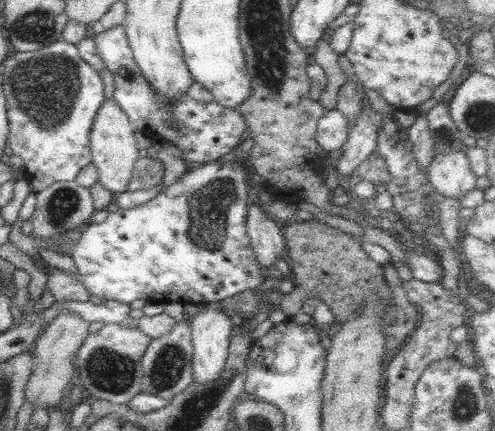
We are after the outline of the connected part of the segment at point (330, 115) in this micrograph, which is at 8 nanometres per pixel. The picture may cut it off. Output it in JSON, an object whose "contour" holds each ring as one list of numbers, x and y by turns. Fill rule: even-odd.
{"contour":[[338,109,327,111,319,118,316,140,323,150,332,152,340,149,346,142,349,133,350,120]]}

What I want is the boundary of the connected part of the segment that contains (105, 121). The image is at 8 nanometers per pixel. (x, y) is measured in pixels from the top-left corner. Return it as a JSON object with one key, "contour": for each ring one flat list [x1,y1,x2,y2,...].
{"contour":[[106,98,93,118,90,139,91,162,99,172,99,182,114,196,127,190,136,160,144,154,140,151,131,122,113,98]]}

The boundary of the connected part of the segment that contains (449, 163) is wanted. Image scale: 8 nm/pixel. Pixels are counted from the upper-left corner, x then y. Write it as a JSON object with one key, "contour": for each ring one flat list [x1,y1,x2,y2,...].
{"contour":[[464,150,437,153,429,162,426,173,428,183,436,190,437,196,459,200,470,190,476,189,478,177,472,172]]}

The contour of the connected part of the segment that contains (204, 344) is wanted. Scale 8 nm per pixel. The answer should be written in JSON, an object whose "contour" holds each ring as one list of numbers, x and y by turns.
{"contour":[[205,301,196,303,198,306,206,306,204,311,200,311,194,316,187,316,189,327,191,328,191,341,193,344,192,371,194,371,194,382,212,383,220,377,225,360,229,355,230,332,233,324,230,322,230,313,219,310,212,304]]}

